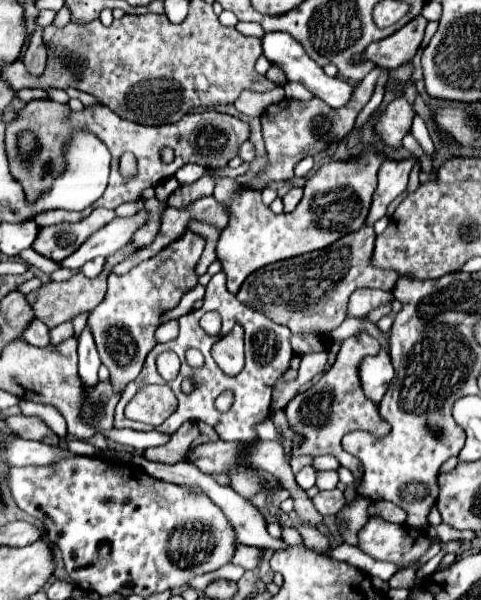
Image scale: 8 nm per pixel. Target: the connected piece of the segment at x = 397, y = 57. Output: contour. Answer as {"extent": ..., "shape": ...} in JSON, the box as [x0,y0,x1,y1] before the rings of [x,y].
{"extent":[360,17,428,68],"shape":[[[424,17],[410,20],[394,36],[388,36],[380,42],[372,42],[372,46],[368,46],[368,50],[364,50],[364,54],[360,54],[360,58],[372,60],[384,68],[396,68],[396,66],[408,62],[416,54],[416,50],[422,42],[426,24],[428,24],[428,20]]]}

